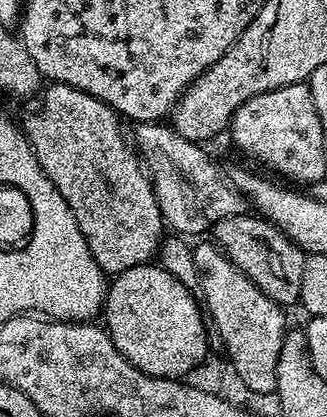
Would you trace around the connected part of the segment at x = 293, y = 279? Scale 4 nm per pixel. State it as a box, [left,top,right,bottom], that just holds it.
[212,213,308,308]

